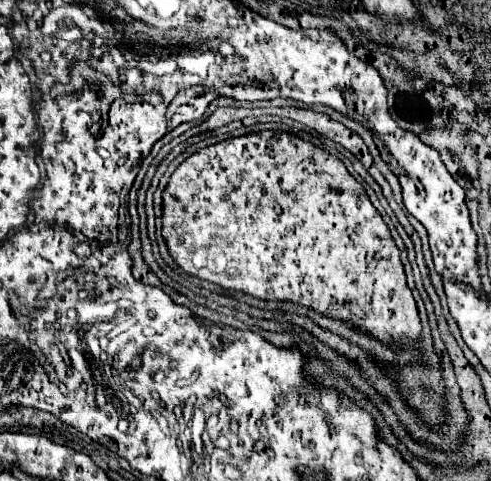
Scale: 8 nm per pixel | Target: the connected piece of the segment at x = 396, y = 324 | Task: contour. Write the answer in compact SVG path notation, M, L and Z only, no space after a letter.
M259 131L259 133L249 133L243 137L225 139L225 141L219 141L217 145L211 145L211 147L205 147L205 149L193 153L189 159L185 159L175 169L175 173L171 175L171 179L163 191L163 217L161 219L163 219L161 233L167 243L169 255L191 277L215 283L227 291L241 291L241 293L251 295L261 301L289 301L289 303L303 305L319 315L327 315L331 319L343 321L343 323L351 325L353 329L377 339L379 343L391 345L393 349L417 347L421 341L419 311L417 311L415 299L411 295L411 289L407 287L407 281L405 281L403 263L399 259L399 249L397 249L395 241L391 239L391 233L389 233L383 217L369 201L361 183L357 183L349 175L349 171L337 157L325 153L323 149L315 147L309 141L303 141L301 137L297 137L293 133Z

